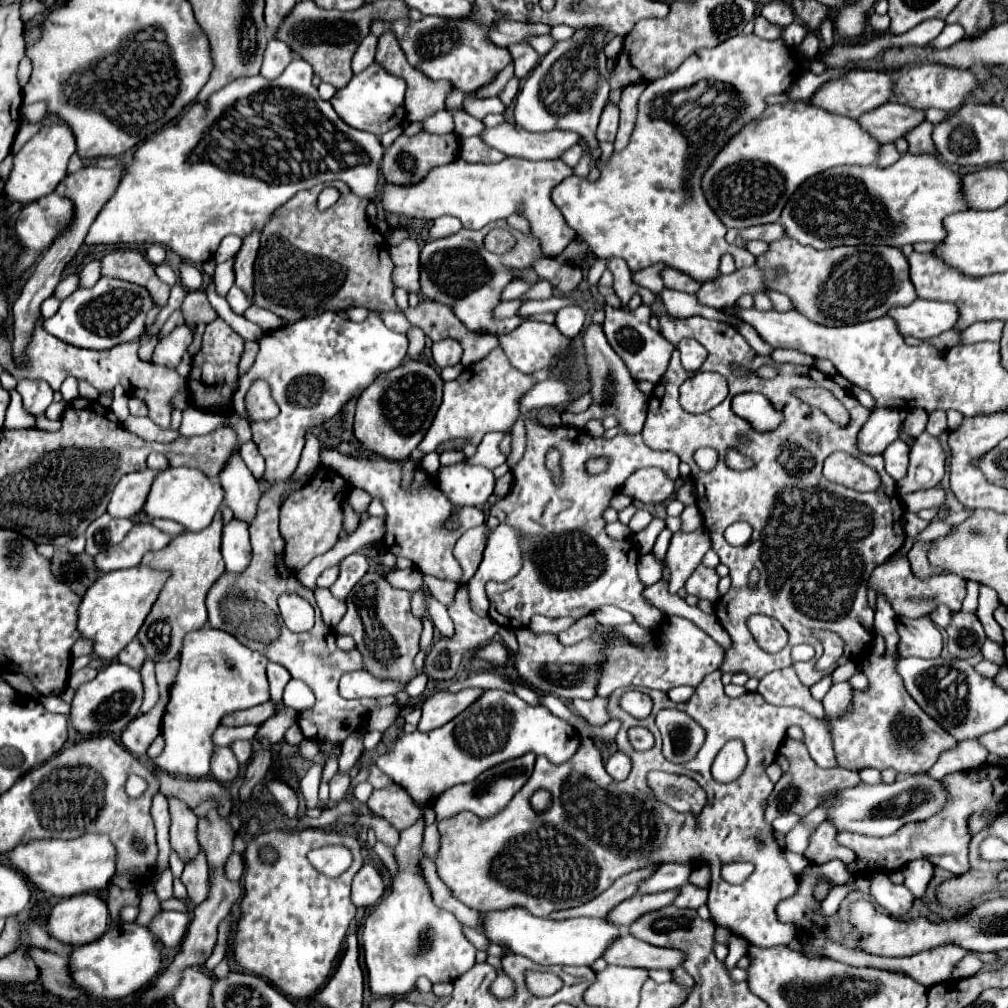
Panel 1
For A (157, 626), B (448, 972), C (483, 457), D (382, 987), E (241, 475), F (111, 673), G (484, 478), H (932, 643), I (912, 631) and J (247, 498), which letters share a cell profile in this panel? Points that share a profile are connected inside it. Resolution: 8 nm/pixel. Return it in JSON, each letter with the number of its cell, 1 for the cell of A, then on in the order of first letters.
{"A":1,"B":2,"C":3,"D":2,"E":4,"F":5,"G":6,"H":7,"I":7,"J":4}

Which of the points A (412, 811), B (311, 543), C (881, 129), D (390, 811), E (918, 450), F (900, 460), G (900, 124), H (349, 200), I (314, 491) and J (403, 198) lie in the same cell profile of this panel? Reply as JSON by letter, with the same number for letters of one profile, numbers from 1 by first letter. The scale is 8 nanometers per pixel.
{"A":1,"B":2,"C":3,"D":1,"E":4,"F":5,"G":3,"H":6,"I":2,"J":7}

